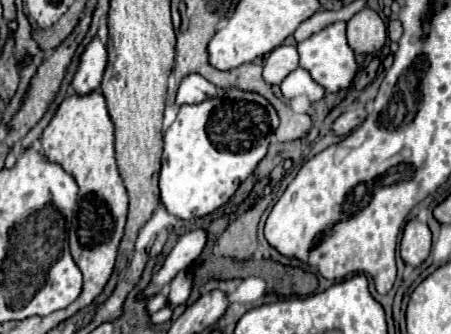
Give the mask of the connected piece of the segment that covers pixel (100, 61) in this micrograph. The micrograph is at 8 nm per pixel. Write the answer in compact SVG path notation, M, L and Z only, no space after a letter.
M96 37L84 51L80 67L76 71L76 77L72 81L76 95L90 95L94 91L100 91L100 83L104 77L108 65L108 53L102 41Z

